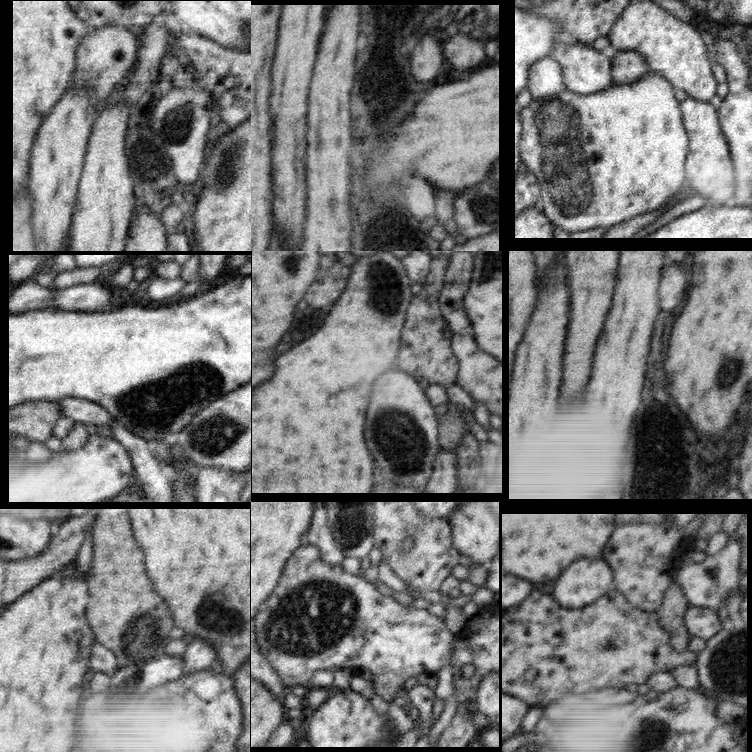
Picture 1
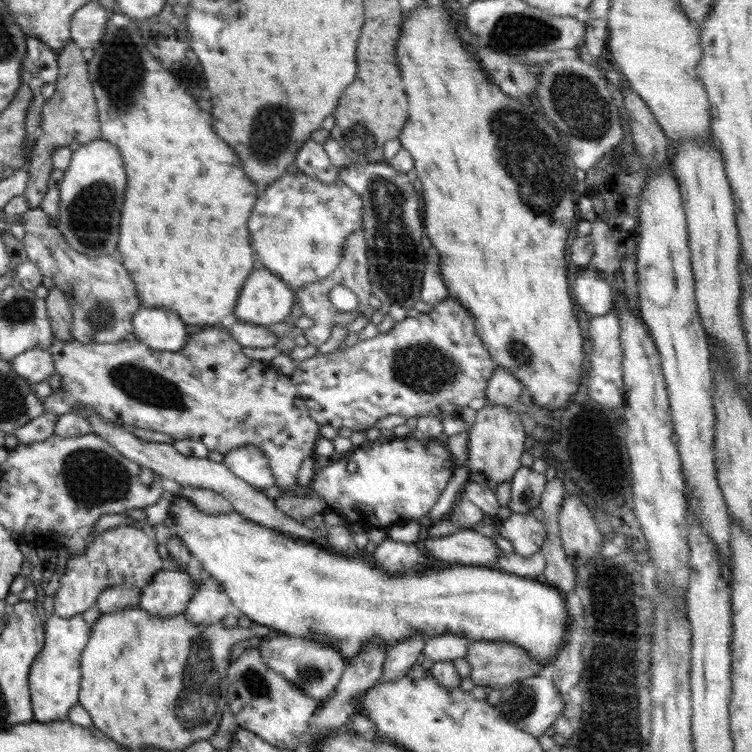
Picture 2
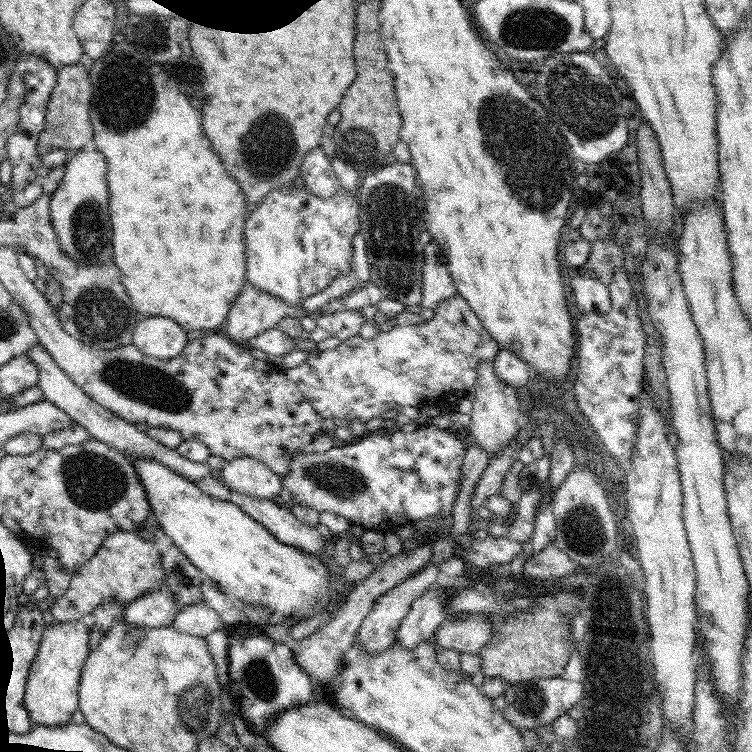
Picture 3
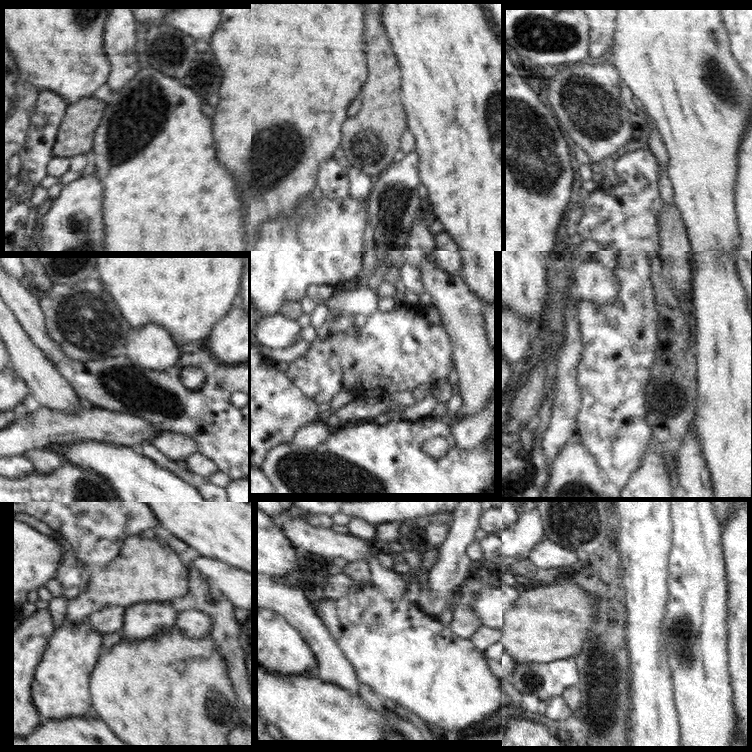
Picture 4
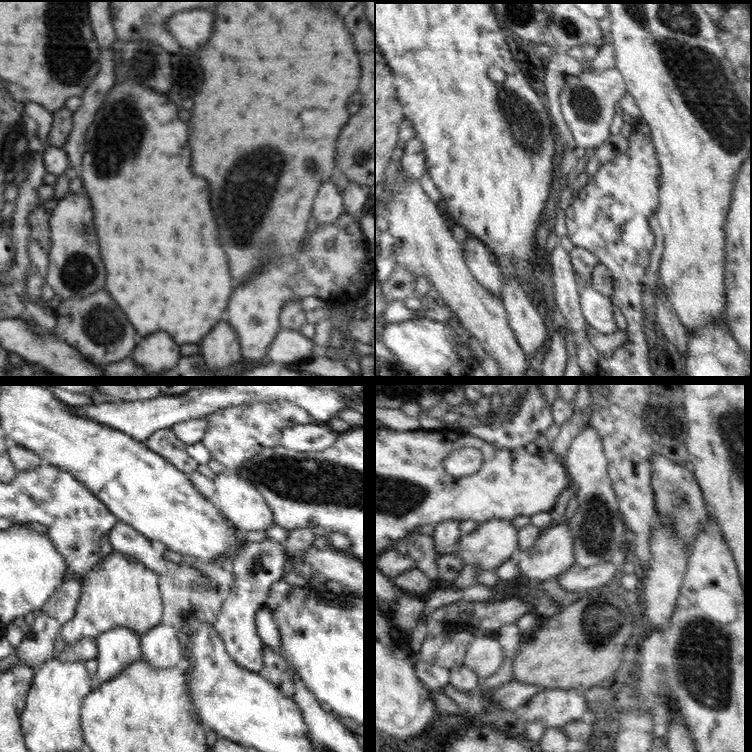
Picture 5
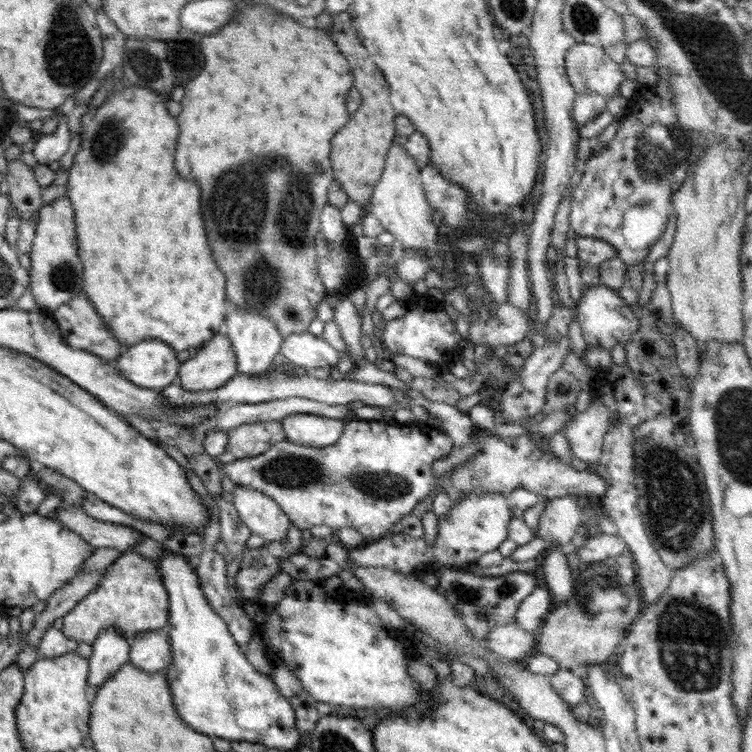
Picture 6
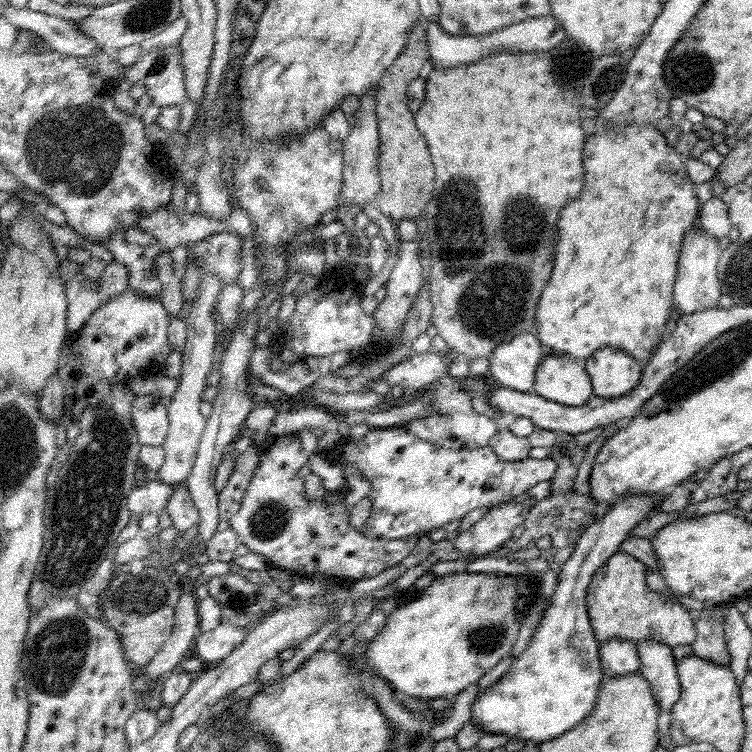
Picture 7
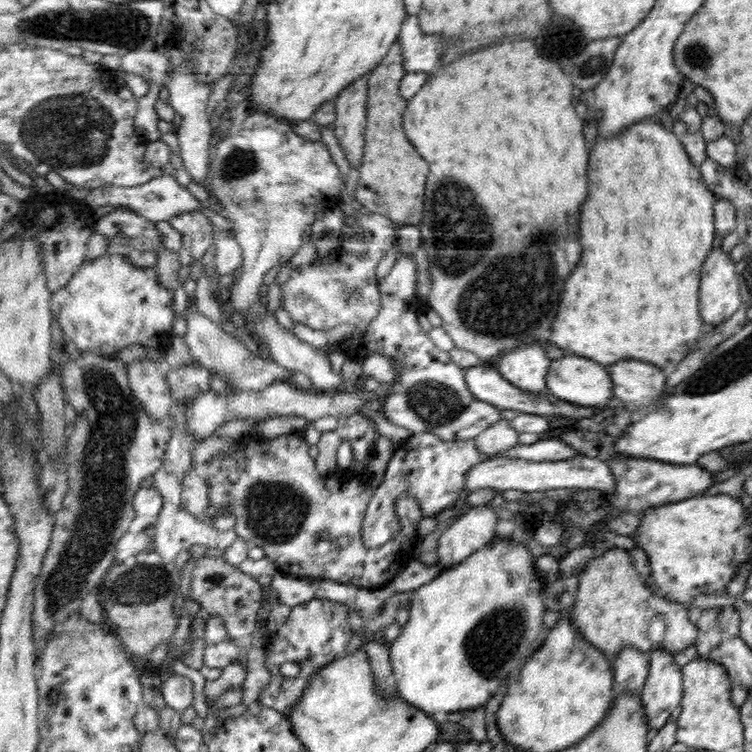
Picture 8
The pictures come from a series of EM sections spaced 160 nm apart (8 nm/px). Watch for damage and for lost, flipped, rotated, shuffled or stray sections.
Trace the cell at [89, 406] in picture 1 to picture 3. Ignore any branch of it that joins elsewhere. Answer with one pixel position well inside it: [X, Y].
[468, 635]

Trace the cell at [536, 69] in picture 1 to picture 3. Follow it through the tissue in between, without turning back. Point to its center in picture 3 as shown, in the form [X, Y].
[199, 619]

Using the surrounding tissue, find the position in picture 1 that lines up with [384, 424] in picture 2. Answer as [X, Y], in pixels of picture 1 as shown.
[364, 670]

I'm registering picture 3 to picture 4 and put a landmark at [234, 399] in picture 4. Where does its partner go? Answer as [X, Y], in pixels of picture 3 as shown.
[236, 388]

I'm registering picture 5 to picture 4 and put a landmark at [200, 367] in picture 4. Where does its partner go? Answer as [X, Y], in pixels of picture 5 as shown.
[202, 359]

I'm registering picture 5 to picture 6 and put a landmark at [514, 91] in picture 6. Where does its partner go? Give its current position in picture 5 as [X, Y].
[517, 86]

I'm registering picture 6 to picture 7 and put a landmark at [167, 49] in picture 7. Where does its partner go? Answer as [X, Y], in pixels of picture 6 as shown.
[584, 61]

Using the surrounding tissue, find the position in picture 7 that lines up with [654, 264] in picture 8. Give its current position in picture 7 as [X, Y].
[639, 258]

